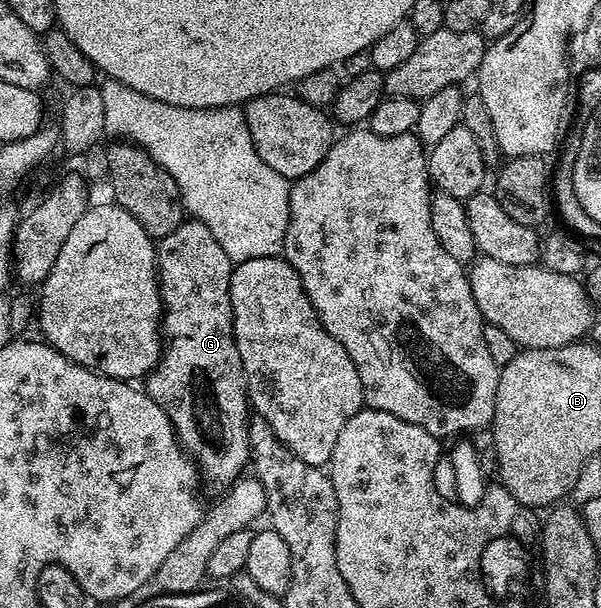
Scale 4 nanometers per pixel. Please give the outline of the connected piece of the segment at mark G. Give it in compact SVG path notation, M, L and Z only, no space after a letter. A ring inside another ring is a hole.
M187 219L177 227L177 231L158 238L157 264L159 294L163 300L161 329L166 341L159 362L145 378L145 392L165 411L175 429L175 437L195 462L200 474L215 485L227 487L239 480L246 470L243 468L246 465L248 468L253 457L247 380L235 342L233 307L229 295L233 263L229 255L221 251L221 243L213 239L213 231L209 231L205 223Z

